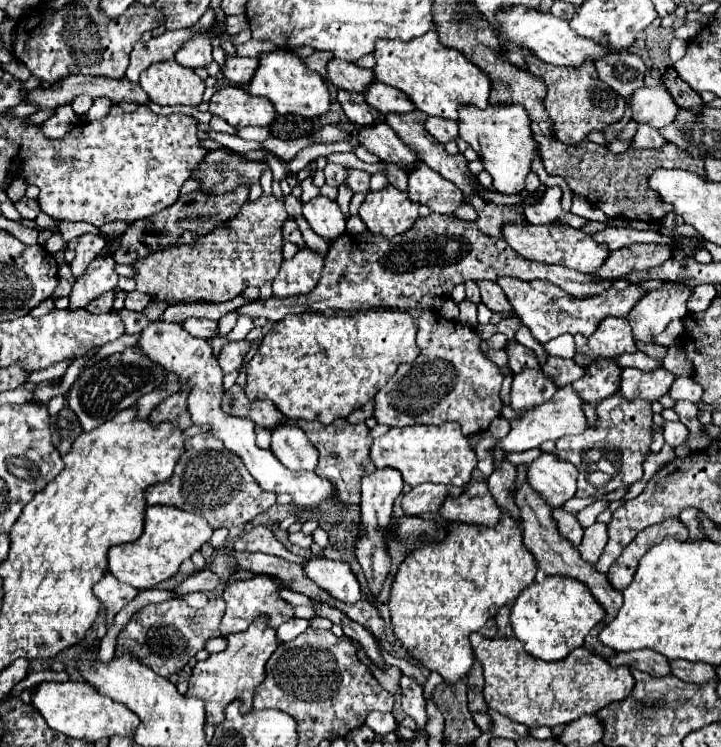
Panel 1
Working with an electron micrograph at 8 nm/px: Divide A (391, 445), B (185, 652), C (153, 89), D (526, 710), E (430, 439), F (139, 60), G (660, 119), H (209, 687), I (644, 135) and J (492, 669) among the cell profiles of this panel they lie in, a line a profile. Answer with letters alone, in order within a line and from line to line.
A E
B
C
D J
F
G
H
I

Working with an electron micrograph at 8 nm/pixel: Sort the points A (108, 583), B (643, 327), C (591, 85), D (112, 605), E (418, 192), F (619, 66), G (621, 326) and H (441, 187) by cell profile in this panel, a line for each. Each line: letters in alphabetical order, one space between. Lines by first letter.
A D
B
C
E H
F
G

